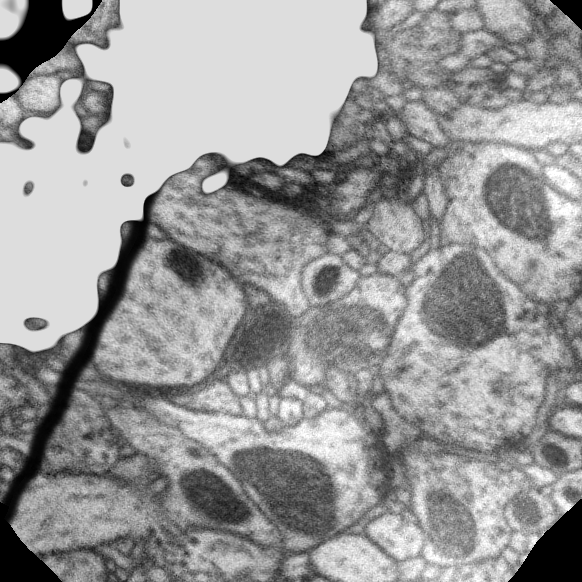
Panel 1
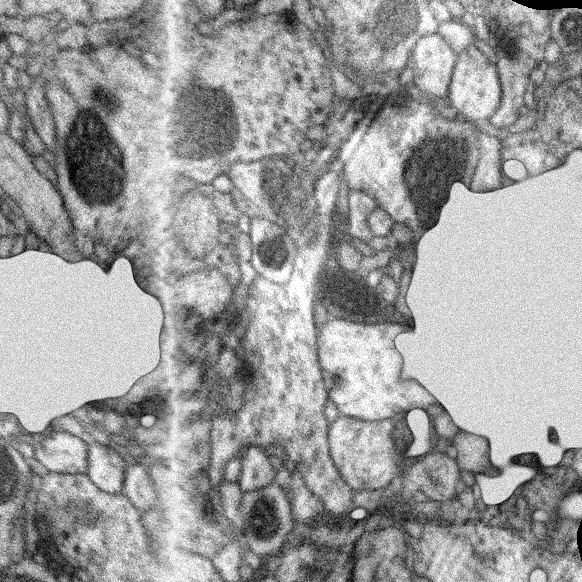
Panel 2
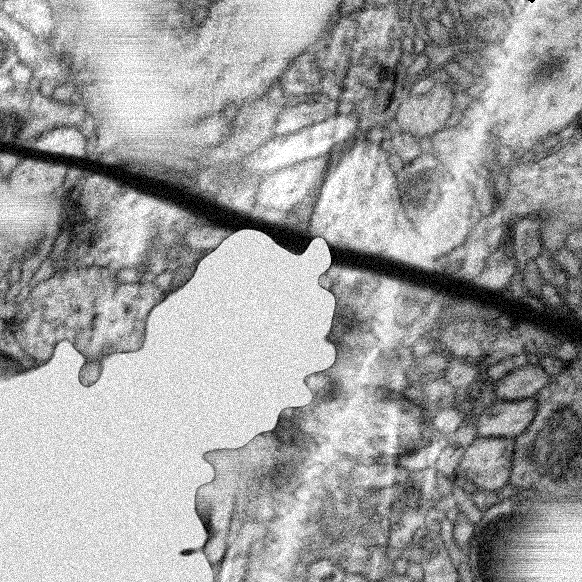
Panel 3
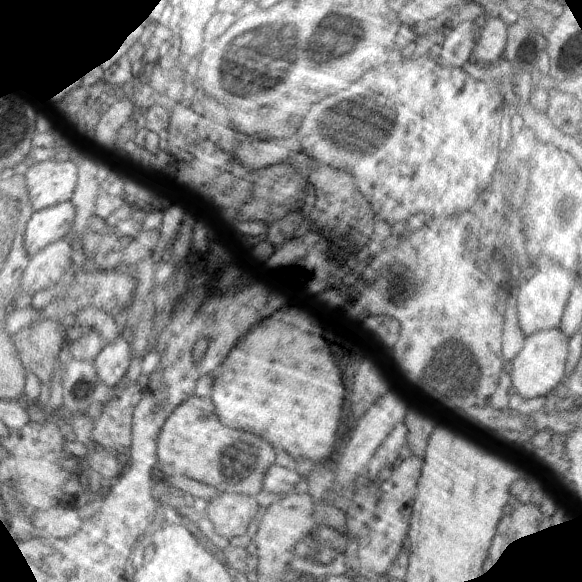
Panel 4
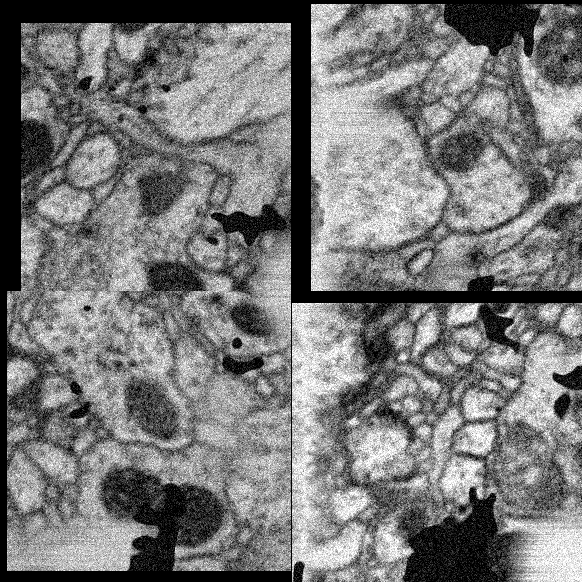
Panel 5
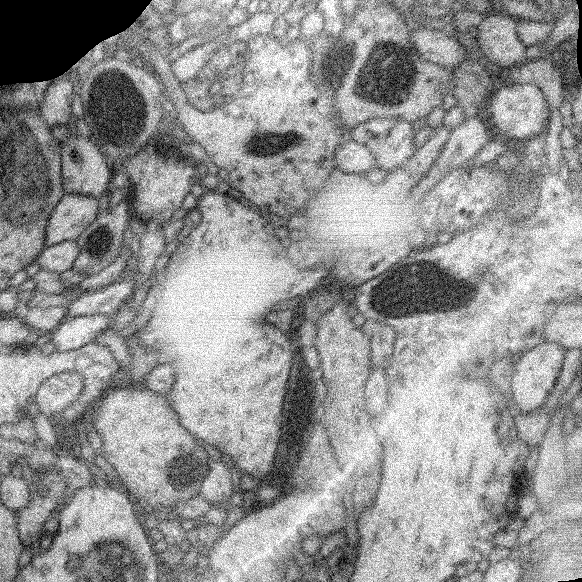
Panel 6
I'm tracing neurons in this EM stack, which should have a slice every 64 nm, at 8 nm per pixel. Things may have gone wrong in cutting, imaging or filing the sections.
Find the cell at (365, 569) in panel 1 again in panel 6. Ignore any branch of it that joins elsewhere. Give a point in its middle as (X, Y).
(533, 374)

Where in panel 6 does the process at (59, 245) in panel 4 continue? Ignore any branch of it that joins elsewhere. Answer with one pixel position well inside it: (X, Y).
(57, 256)

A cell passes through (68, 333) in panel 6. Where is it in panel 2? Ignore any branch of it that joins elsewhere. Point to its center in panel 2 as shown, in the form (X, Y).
(256, 474)

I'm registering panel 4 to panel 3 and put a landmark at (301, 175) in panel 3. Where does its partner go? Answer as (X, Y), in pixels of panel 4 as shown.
(371, 385)

